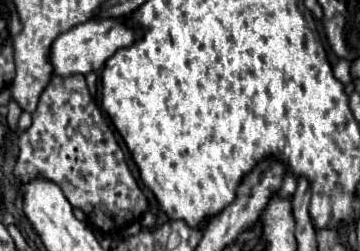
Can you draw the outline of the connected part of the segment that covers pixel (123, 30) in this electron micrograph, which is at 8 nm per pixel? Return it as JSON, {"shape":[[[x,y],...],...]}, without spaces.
{"shape":[[[117,18],[117,20],[87,20],[85,24],[73,26],[71,30],[59,34],[55,38],[55,42],[51,44],[49,62],[53,66],[53,74],[67,78],[73,74],[87,74],[87,72],[99,70],[99,68],[103,68],[105,60],[109,56],[113,56],[113,52],[133,44],[133,40],[137,40],[137,36],[141,36],[141,32],[123,24],[121,18]]]}

